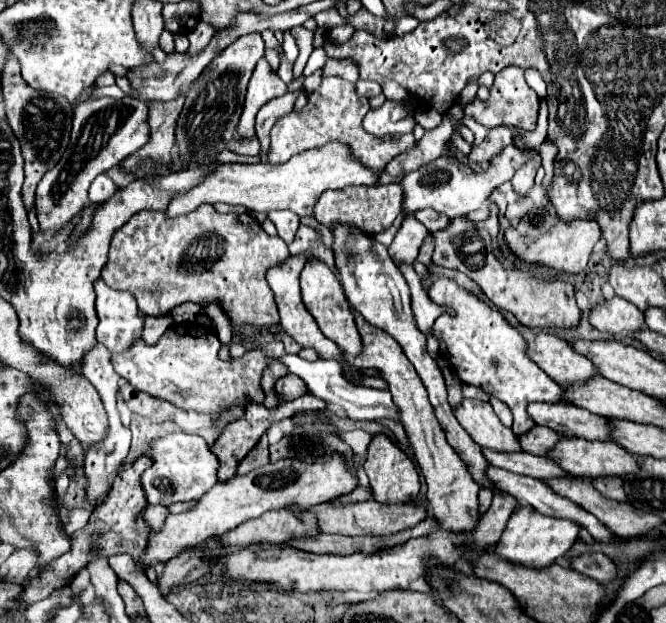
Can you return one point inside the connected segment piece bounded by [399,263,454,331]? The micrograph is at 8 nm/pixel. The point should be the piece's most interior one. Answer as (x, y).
(425, 310)

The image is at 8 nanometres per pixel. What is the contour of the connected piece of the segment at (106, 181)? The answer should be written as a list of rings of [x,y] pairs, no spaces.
[[[99,175],[99,177],[91,183],[89,199],[91,199],[91,203],[103,203],[103,201],[109,201],[115,191],[117,191],[115,183],[113,183],[107,175]]]

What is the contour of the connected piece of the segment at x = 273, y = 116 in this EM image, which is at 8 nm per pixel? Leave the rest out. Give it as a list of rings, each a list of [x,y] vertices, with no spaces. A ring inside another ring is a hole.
[[[299,91],[297,93],[285,93],[283,97],[271,99],[269,103],[265,103],[259,109],[255,131],[257,131],[257,139],[261,143],[261,153],[259,153],[261,159],[267,159],[267,153],[269,153],[269,131],[273,127],[273,121],[277,121],[277,117],[285,115],[285,111],[293,109],[297,95],[299,95]]]

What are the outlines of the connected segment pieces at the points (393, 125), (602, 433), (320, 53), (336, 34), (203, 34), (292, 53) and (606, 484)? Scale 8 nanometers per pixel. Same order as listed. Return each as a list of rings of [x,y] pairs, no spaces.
[[[385,101],[381,107],[369,111],[363,119],[365,131],[371,131],[371,135],[385,137],[393,133],[413,133],[415,119],[407,111],[407,105],[403,101]]]
[[[529,403],[529,417],[537,425],[545,425],[559,435],[585,437],[589,441],[607,441],[609,431],[605,431],[605,419],[597,417],[585,409],[567,403]]]
[[[323,47],[315,49],[315,51],[311,53],[311,57],[309,57],[307,65],[305,65],[303,75],[305,75],[305,77],[309,77],[309,75],[311,75],[311,73],[315,73],[319,67],[323,67],[323,65],[325,65],[325,61],[327,61],[327,53],[325,53],[325,49],[323,49]]]
[[[341,25],[341,27],[335,27],[333,31],[331,31],[331,39],[335,41],[335,43],[341,43],[341,41],[347,41],[351,35],[353,35],[353,25]]]
[[[199,21],[197,27],[195,27],[195,31],[189,35],[191,47],[189,47],[187,55],[197,55],[211,41],[213,35],[215,35],[215,27],[209,25],[209,23],[205,23],[205,21]]]
[[[289,29],[285,30],[283,32],[283,35],[284,35],[284,41],[282,44],[282,48],[285,52],[285,56],[289,62],[294,63],[299,54],[299,50],[296,45],[295,39],[291,35]]]
[[[595,477],[593,485],[609,499],[625,499],[625,491],[621,489],[621,477]]]

